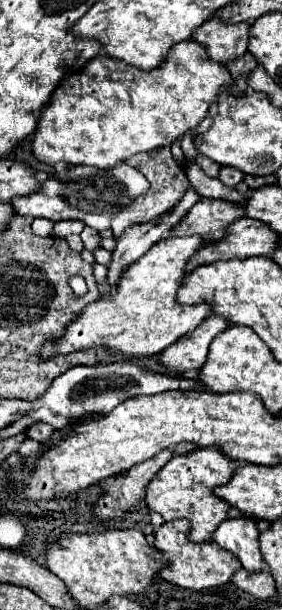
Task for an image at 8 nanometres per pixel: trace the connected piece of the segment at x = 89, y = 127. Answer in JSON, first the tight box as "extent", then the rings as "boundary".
{"extent":[32,40,234,168],"boundary":[[[192,40],[174,44],[168,56],[154,70],[140,70],[110,56],[92,58],[82,70],[66,76],[62,84],[52,92],[50,102],[40,110],[38,124],[32,140],[32,154],[44,164],[84,164],[94,168],[112,168],[134,154],[148,152],[160,146],[170,146],[182,138],[188,130],[194,130],[208,114],[210,100],[216,98],[224,84],[234,84],[224,64],[212,62],[206,50]]]}

